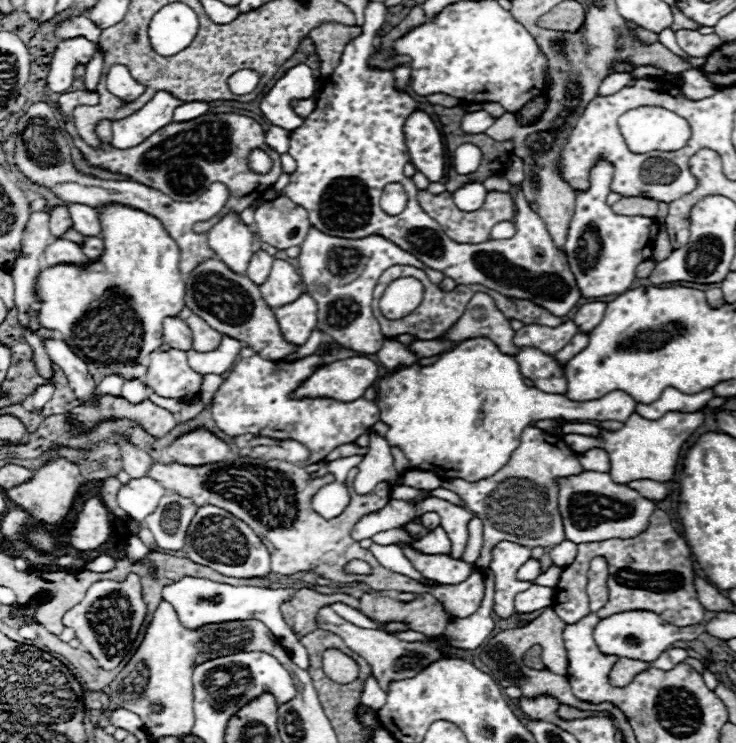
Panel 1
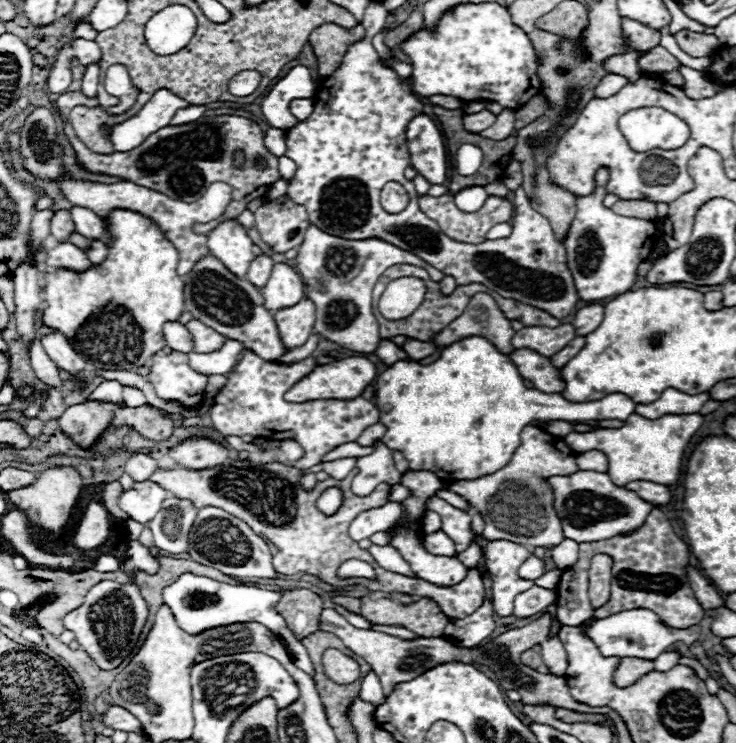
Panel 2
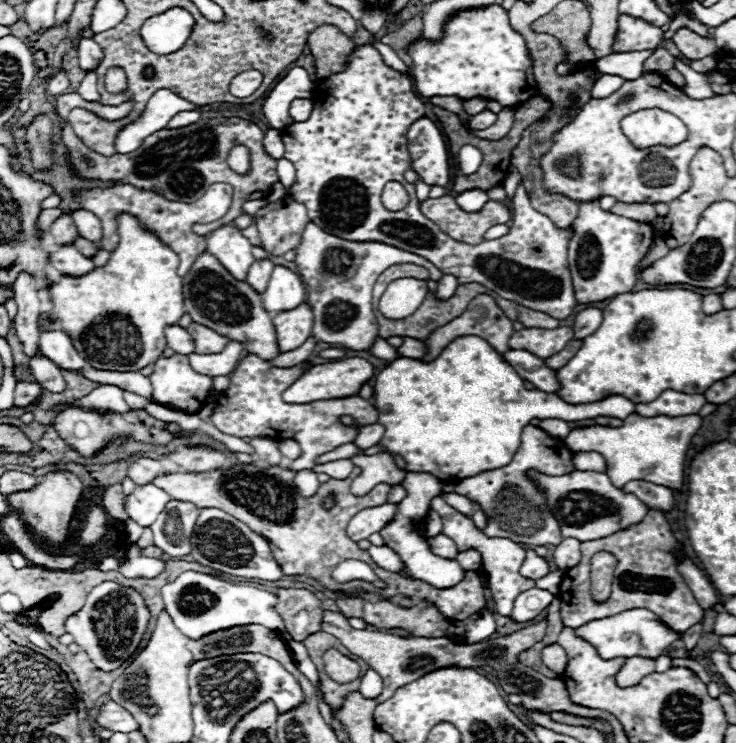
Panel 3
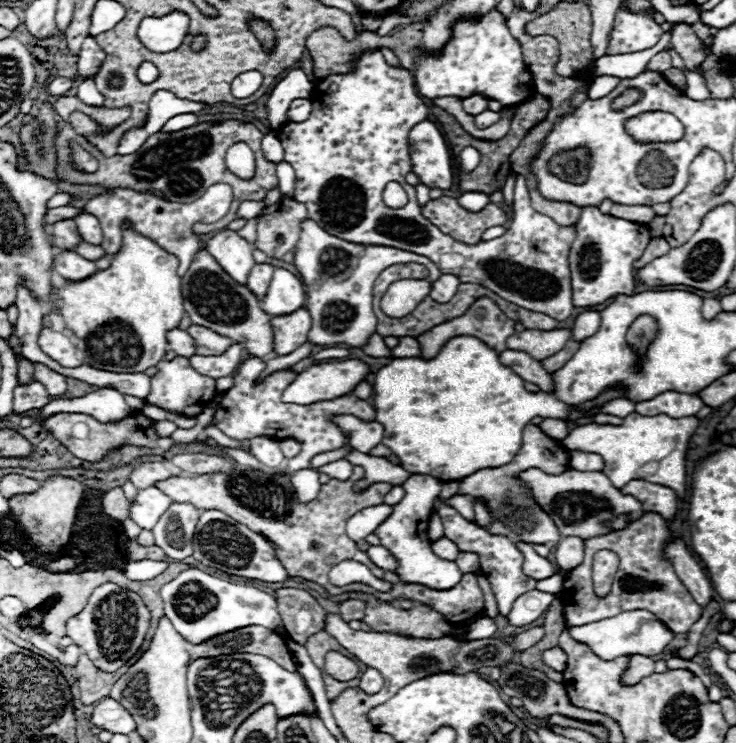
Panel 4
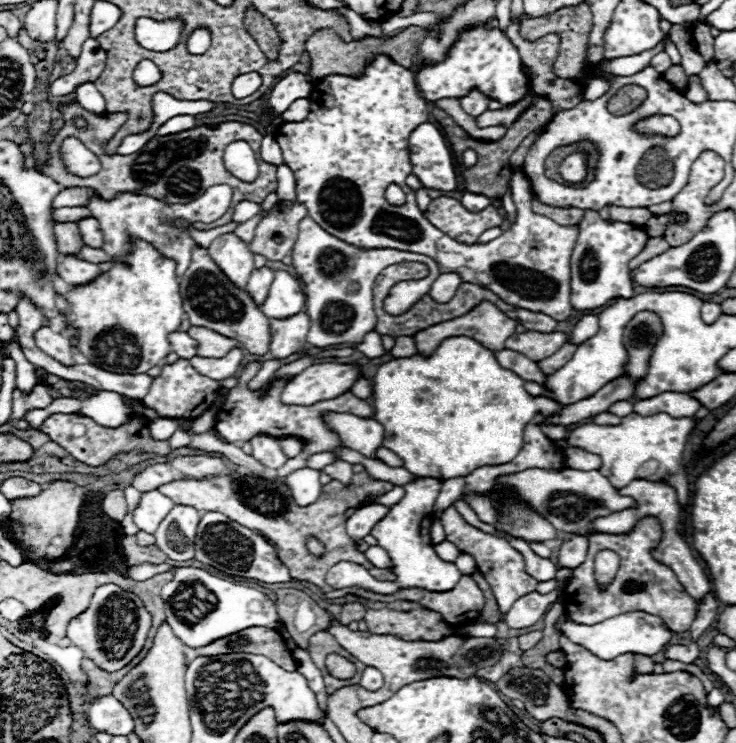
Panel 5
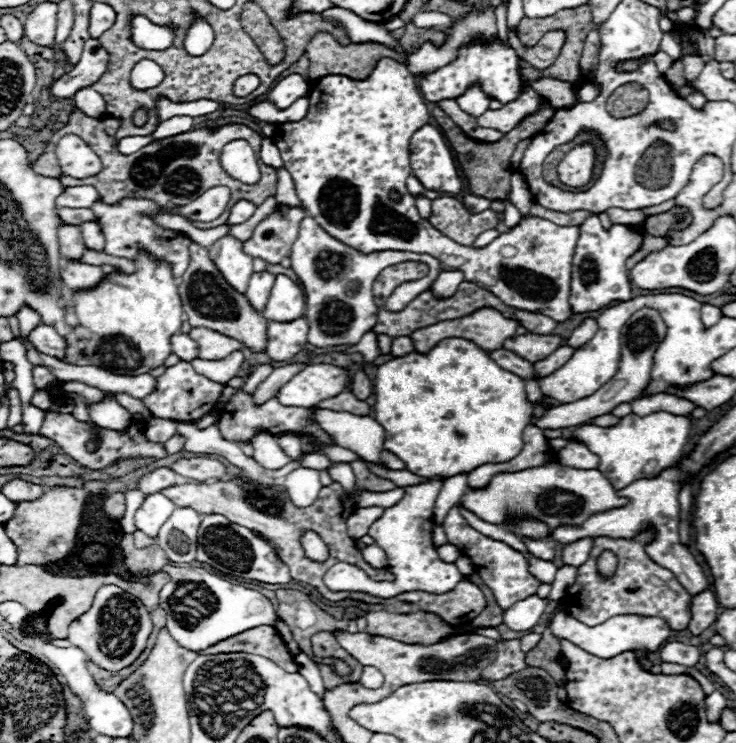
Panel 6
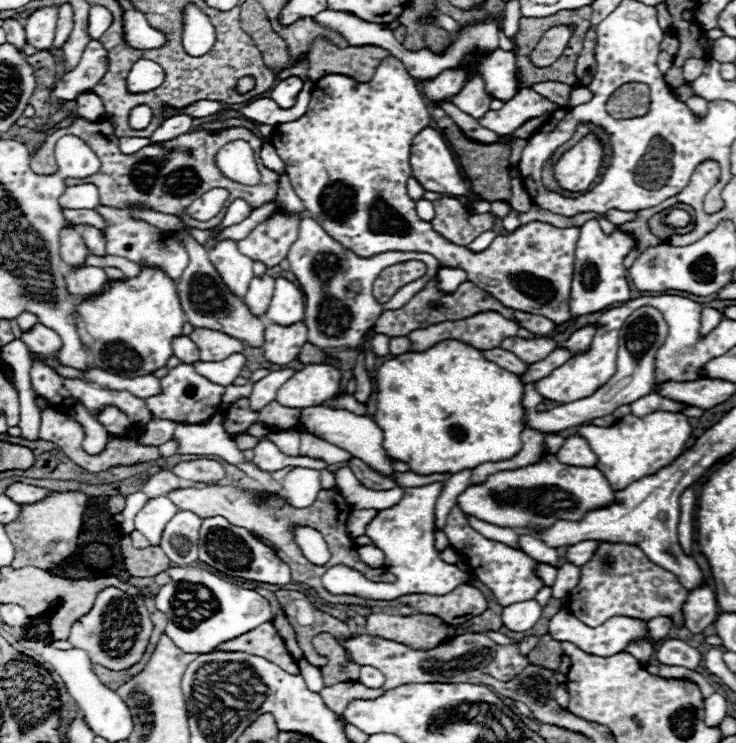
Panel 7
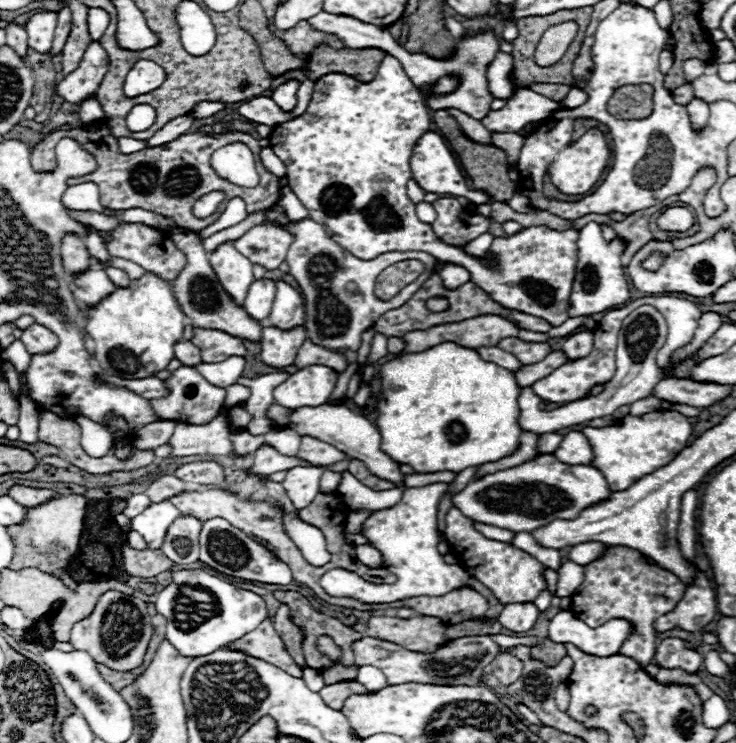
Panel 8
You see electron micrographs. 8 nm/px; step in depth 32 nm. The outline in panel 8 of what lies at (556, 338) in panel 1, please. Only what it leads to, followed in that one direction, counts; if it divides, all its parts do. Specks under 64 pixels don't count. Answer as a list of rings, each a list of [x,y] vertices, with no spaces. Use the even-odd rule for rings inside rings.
[[[504,338],[498,346],[506,352],[512,352],[524,364],[536,364],[552,352],[550,342],[522,342],[520,338]]]

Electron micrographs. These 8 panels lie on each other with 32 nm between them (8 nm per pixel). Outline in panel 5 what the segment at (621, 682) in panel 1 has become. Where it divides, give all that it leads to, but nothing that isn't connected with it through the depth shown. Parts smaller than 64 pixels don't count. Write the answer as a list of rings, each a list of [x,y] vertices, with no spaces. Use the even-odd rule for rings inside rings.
[[[636,654],[636,656],[634,656],[634,668],[636,668],[636,672],[640,672],[640,674],[650,674],[650,672],[652,672],[650,668],[654,668],[654,662],[652,662],[650,656]]]

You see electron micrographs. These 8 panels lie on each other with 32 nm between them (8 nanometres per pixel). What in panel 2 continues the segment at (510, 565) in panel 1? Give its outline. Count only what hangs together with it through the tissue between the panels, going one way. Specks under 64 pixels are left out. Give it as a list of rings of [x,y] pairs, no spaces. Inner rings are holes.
[[[482,540],[482,546],[486,548],[488,564],[486,570],[492,574],[494,582],[494,612],[498,616],[512,616],[514,612],[514,598],[532,588],[532,580],[518,578],[518,568],[526,558],[530,556],[530,550],[522,544],[510,542],[510,540],[496,540],[486,544]]]

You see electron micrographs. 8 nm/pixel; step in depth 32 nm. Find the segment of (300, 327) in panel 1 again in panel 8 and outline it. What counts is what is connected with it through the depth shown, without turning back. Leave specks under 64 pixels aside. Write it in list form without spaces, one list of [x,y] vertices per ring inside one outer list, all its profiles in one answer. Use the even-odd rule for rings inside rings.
[[[266,326],[262,330],[262,360],[272,366],[272,368],[286,368],[294,362],[296,352],[300,344],[306,340],[306,328],[292,328],[288,332],[276,328],[276,326]]]

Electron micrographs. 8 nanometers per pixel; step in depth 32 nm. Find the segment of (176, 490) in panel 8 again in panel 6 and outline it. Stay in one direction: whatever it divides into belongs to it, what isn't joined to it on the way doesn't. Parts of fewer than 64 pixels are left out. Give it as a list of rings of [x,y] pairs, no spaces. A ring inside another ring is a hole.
[[[154,468],[150,472],[146,472],[140,480],[138,480],[138,490],[144,492],[144,494],[152,494],[152,492],[160,492],[162,488],[166,486],[172,486],[172,484],[180,484],[184,478],[180,474],[176,474],[174,470],[170,468]]]

